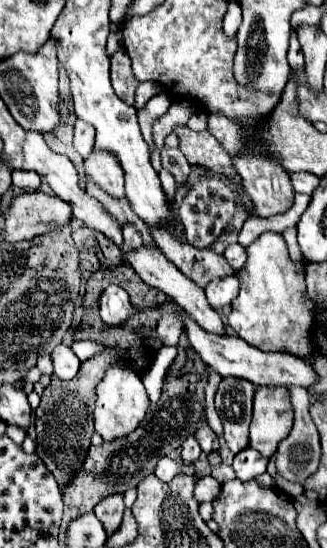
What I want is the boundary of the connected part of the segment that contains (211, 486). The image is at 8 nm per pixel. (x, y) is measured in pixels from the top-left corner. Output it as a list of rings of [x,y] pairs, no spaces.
[[[211,475],[209,477],[201,477],[197,481],[197,487],[195,487],[195,499],[199,503],[205,503],[205,501],[213,501],[215,499],[215,493],[219,493],[219,483],[217,479],[213,479]]]

